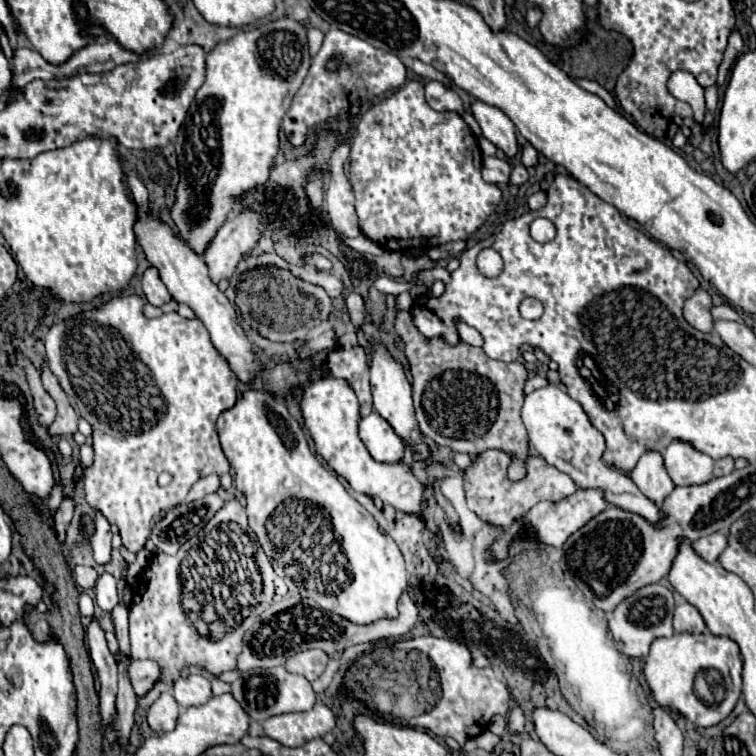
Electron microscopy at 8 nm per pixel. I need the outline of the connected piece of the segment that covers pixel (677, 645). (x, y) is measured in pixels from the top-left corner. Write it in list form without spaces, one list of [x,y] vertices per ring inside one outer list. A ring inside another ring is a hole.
[[[682,602],[682,604],[676,606],[676,610],[674,610],[674,630],[676,630],[676,634],[672,634],[670,638],[656,638],[652,642],[650,654],[648,654],[646,664],[644,664],[646,682],[650,684],[650,690],[652,690],[656,702],[660,706],[680,712],[686,720],[690,720],[692,724],[696,724],[700,728],[714,726],[714,724],[722,722],[734,710],[734,706],[740,698],[740,688],[742,688],[742,654],[740,654],[740,648],[734,640],[730,640],[726,636],[716,636],[712,632],[704,632],[706,630],[704,618],[688,602]],[[698,678],[702,678],[704,684],[708,686],[708,692],[710,692],[708,698],[698,696],[698,690],[696,690],[696,680]]]

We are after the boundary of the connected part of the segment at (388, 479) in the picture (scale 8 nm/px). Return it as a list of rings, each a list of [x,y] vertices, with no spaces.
[[[320,378],[314,382],[306,382],[304,394],[300,400],[300,408],[304,414],[304,424],[314,440],[316,454],[326,460],[326,464],[342,478],[348,480],[352,490],[362,492],[370,498],[380,500],[382,504],[392,506],[396,512],[422,516],[424,512],[424,486],[412,474],[412,470],[404,462],[380,464],[372,460],[366,446],[358,436],[358,400],[354,390],[346,380],[336,378]]]

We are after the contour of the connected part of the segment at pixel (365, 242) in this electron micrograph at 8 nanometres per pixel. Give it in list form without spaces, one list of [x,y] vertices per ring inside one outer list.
[[[338,232],[338,236],[340,236],[340,239],[344,244],[347,246],[350,246],[351,248],[354,248],[354,250],[360,252],[360,253],[369,253],[374,256],[381,255],[384,252],[384,248],[380,246],[376,242],[372,242],[367,236],[360,235],[357,239],[354,238],[348,238],[341,232]]]

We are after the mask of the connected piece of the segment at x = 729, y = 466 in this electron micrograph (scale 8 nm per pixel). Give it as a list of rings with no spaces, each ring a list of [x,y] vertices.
[[[720,458],[714,462],[714,476],[726,476],[734,470],[734,460],[732,458]]]

